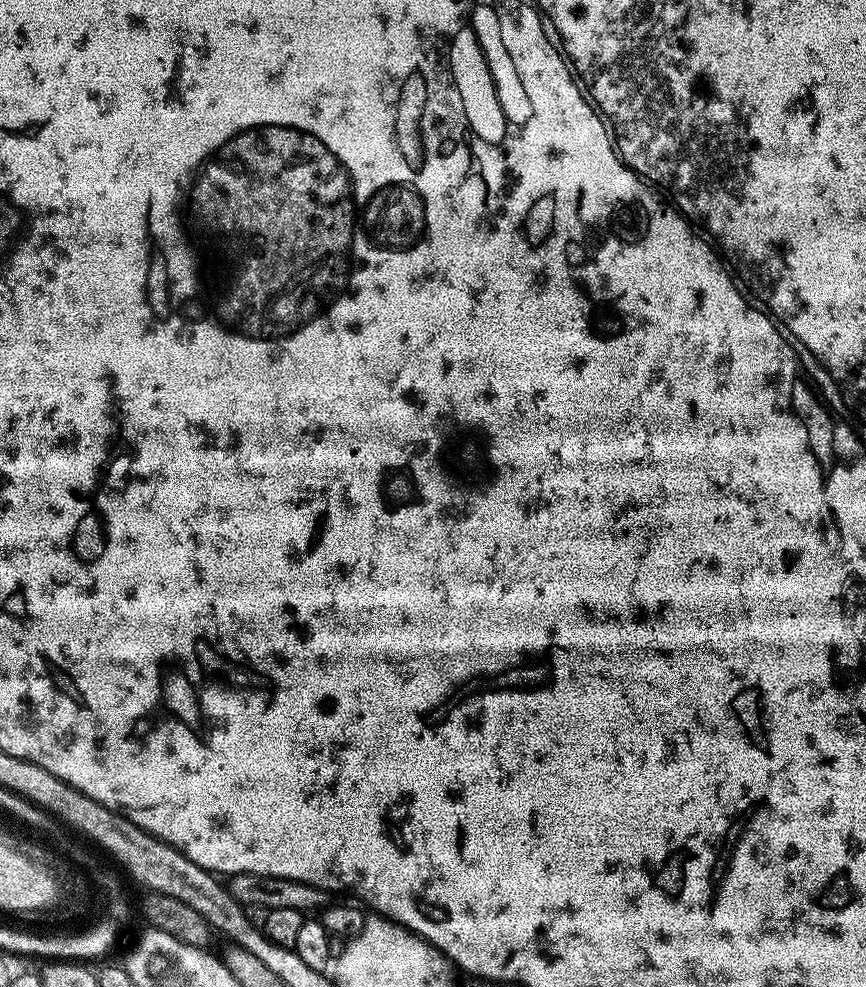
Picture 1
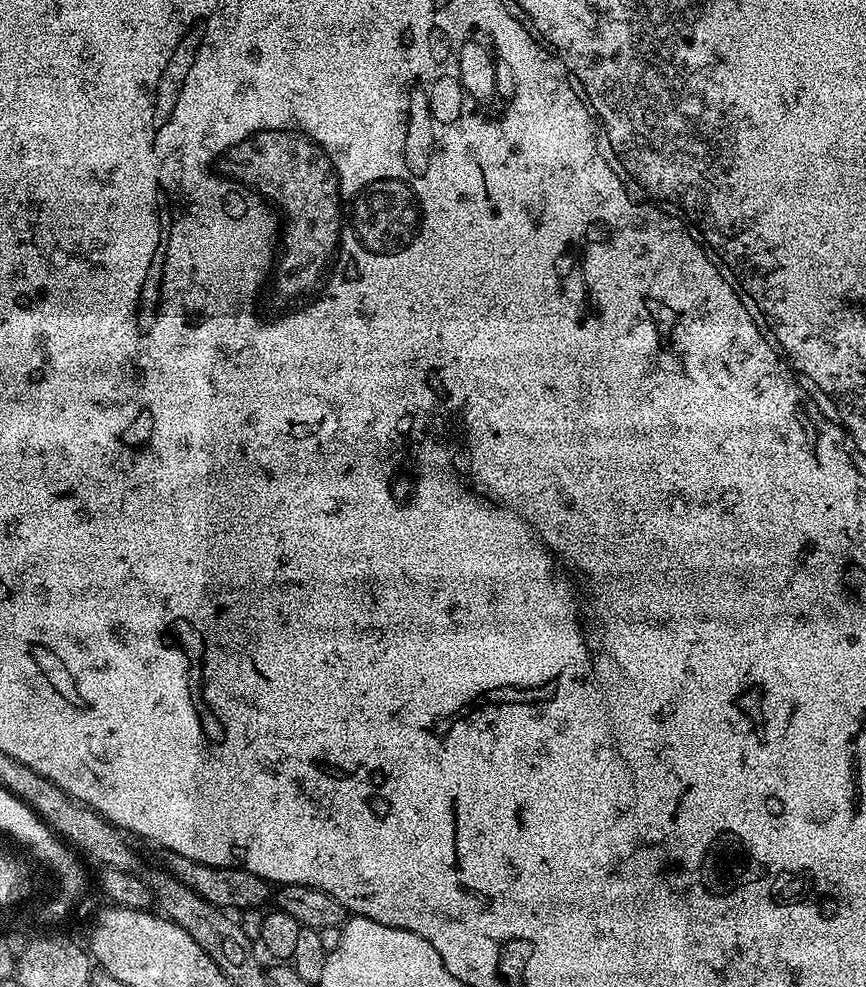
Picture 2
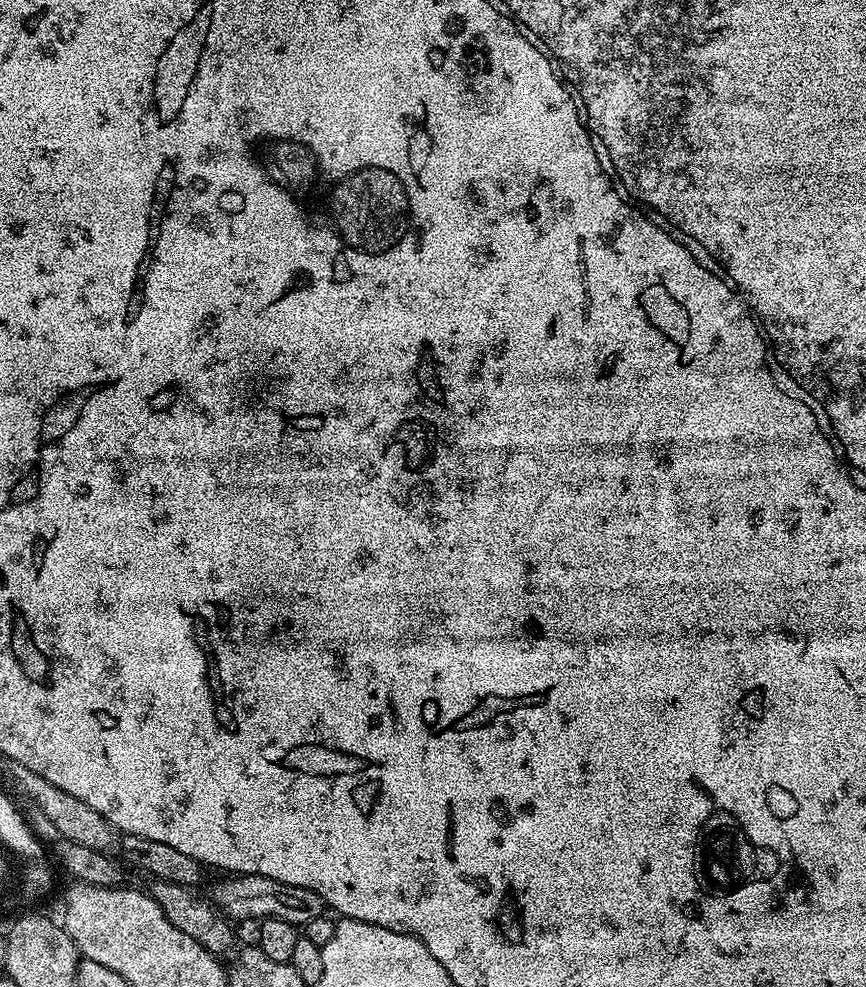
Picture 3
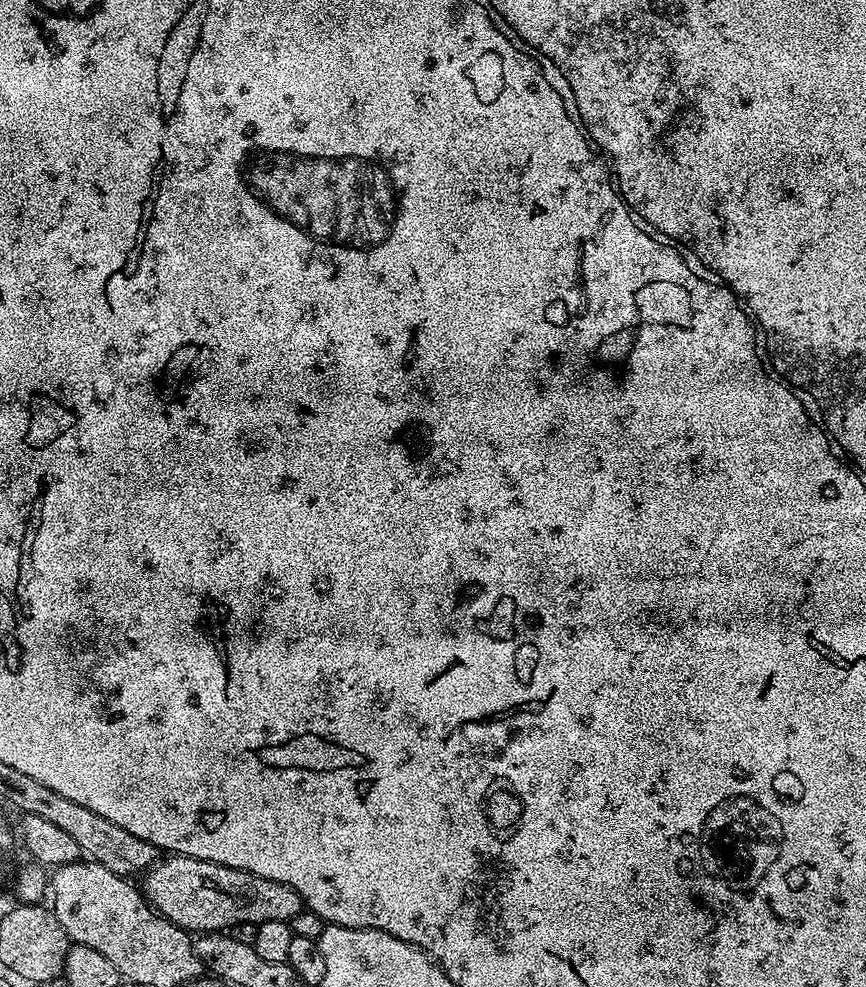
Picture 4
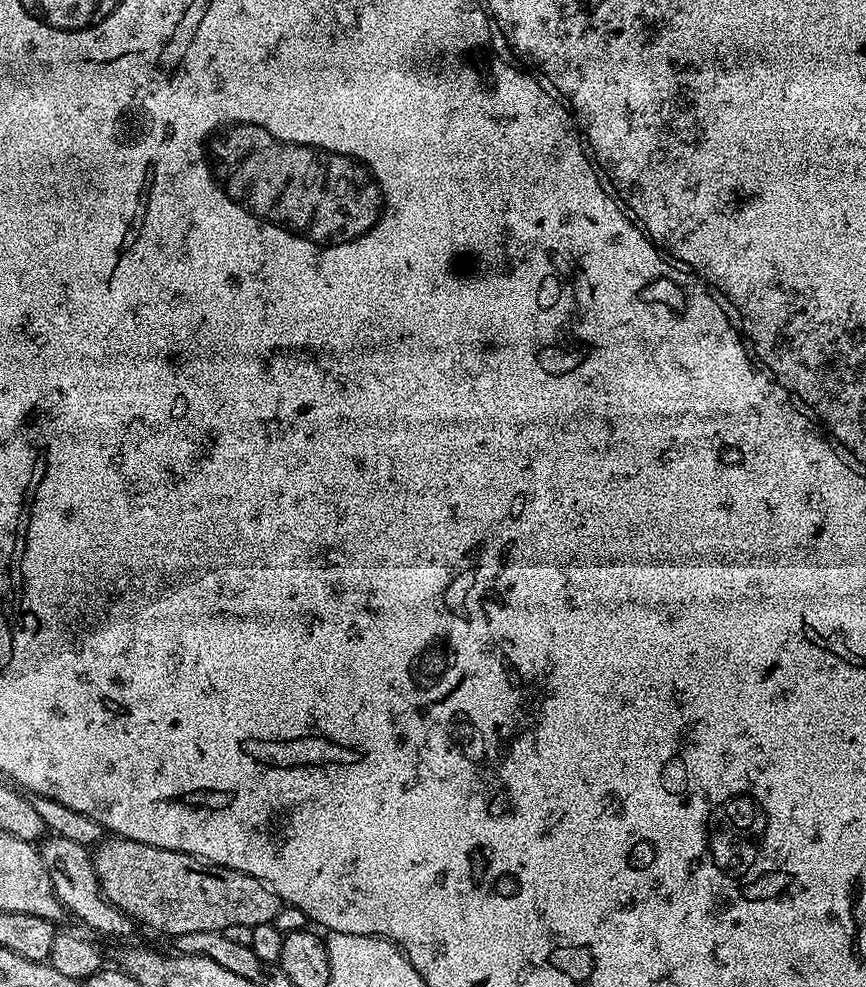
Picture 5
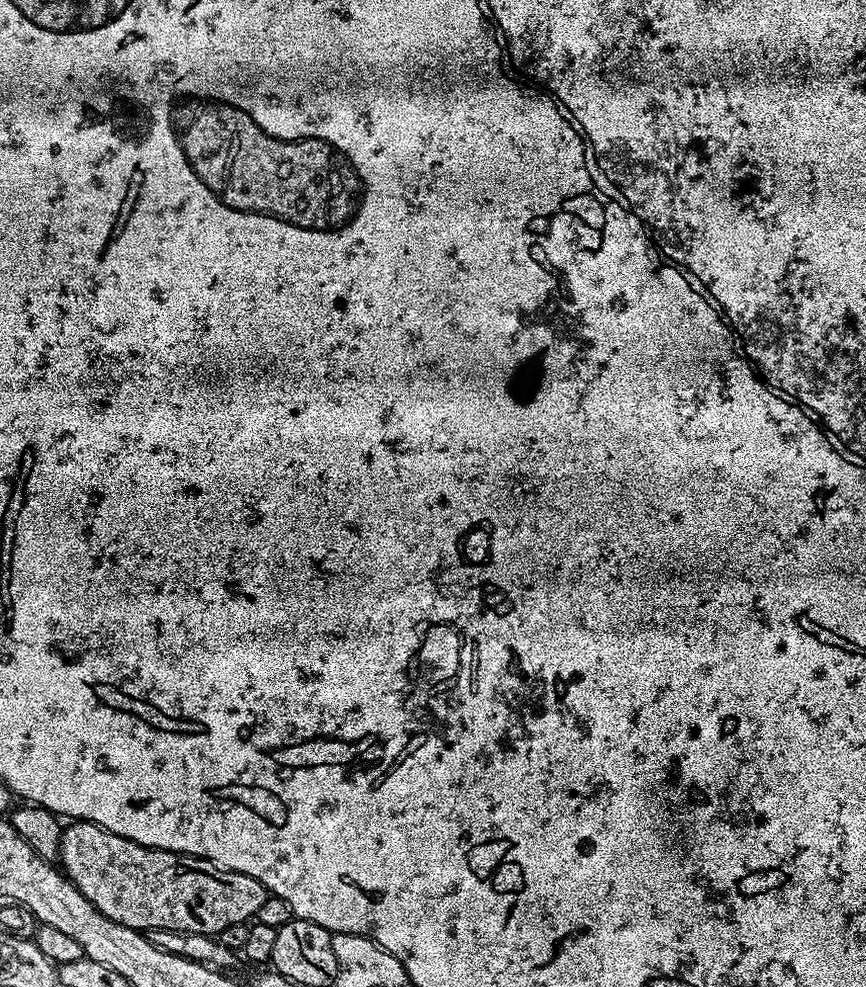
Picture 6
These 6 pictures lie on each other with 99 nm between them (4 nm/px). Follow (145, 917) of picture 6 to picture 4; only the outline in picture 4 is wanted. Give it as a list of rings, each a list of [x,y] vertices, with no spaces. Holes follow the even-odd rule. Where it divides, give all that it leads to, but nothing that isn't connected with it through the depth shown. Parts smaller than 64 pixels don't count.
[[[168,854],[157,859],[143,873],[143,880],[144,899],[171,924],[177,924],[189,934],[223,932],[238,922],[290,921],[305,909],[298,890],[282,882],[270,882],[270,878],[258,878],[249,872],[239,872],[237,868],[189,856]]]

